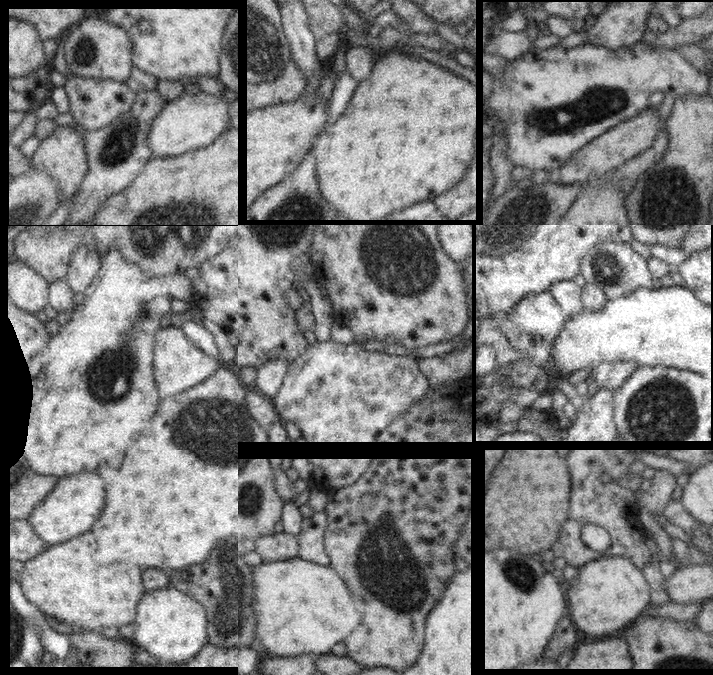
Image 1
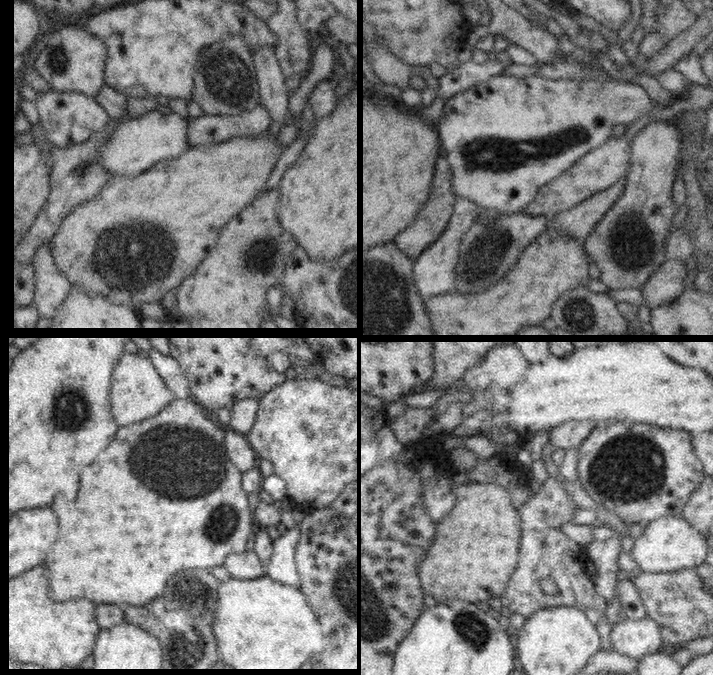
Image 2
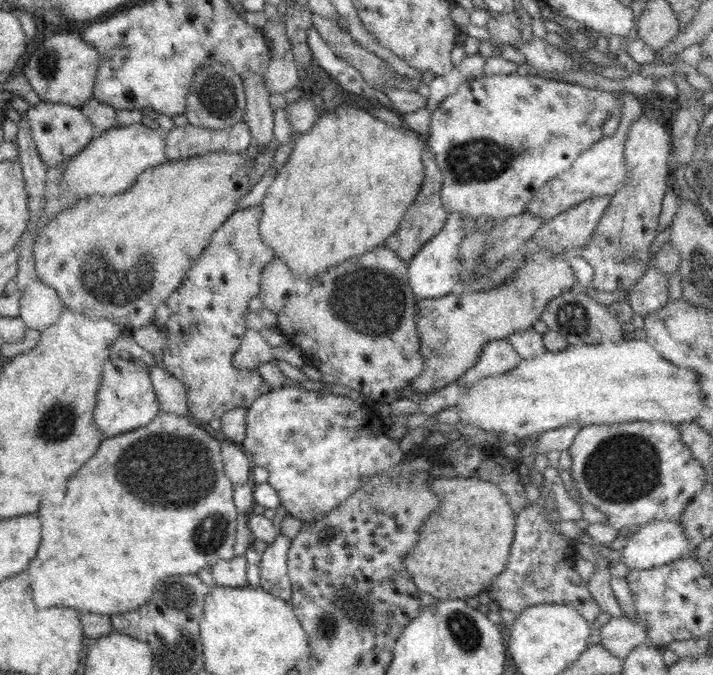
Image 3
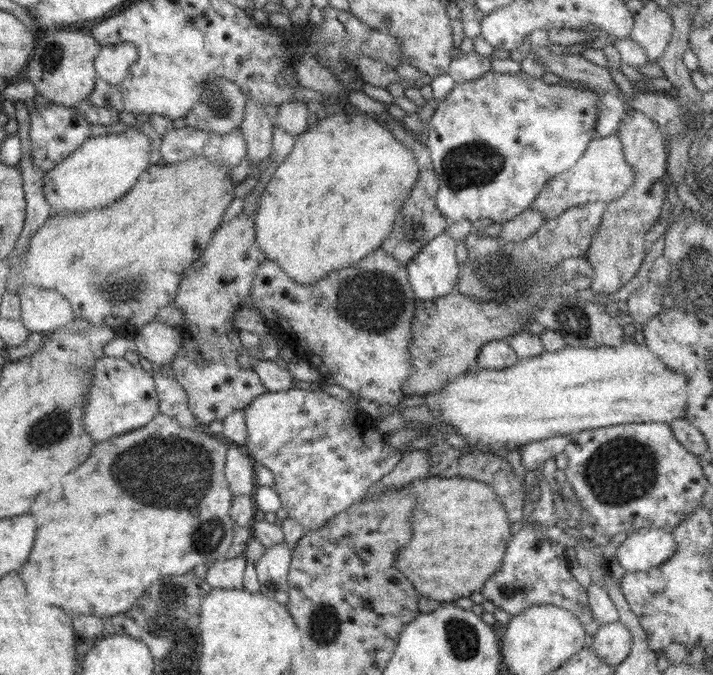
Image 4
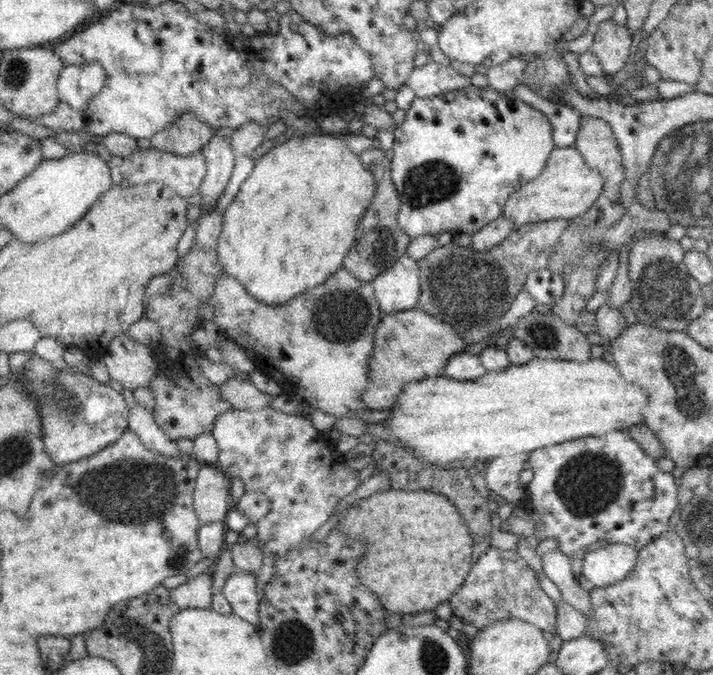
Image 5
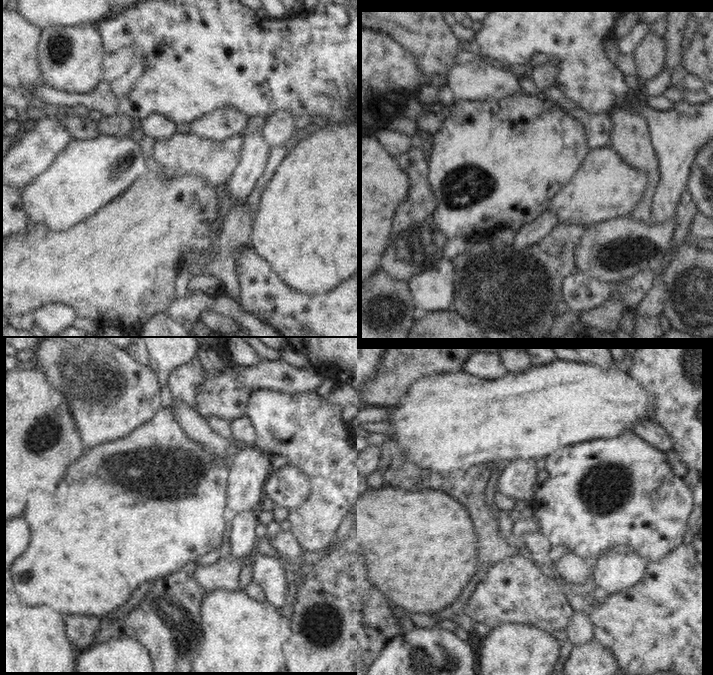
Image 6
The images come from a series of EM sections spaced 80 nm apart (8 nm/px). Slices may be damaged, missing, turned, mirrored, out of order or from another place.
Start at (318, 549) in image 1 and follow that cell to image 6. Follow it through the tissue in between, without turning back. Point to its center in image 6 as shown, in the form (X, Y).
(268, 572)

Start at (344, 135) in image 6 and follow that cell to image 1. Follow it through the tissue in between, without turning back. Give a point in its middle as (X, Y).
(409, 133)

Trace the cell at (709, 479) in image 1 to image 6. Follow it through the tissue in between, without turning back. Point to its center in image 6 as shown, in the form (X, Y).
(617, 573)

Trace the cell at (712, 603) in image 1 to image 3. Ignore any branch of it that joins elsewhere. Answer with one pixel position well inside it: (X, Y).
(645, 666)

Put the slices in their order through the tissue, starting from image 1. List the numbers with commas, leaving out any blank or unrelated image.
1, 2, 3, 4, 5, 6

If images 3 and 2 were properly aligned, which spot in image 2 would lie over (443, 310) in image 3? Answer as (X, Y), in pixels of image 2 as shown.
(449, 307)

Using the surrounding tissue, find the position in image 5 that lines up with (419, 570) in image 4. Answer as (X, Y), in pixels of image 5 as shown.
(390, 583)

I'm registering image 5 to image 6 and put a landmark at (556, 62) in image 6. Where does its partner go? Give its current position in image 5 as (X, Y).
(514, 62)

